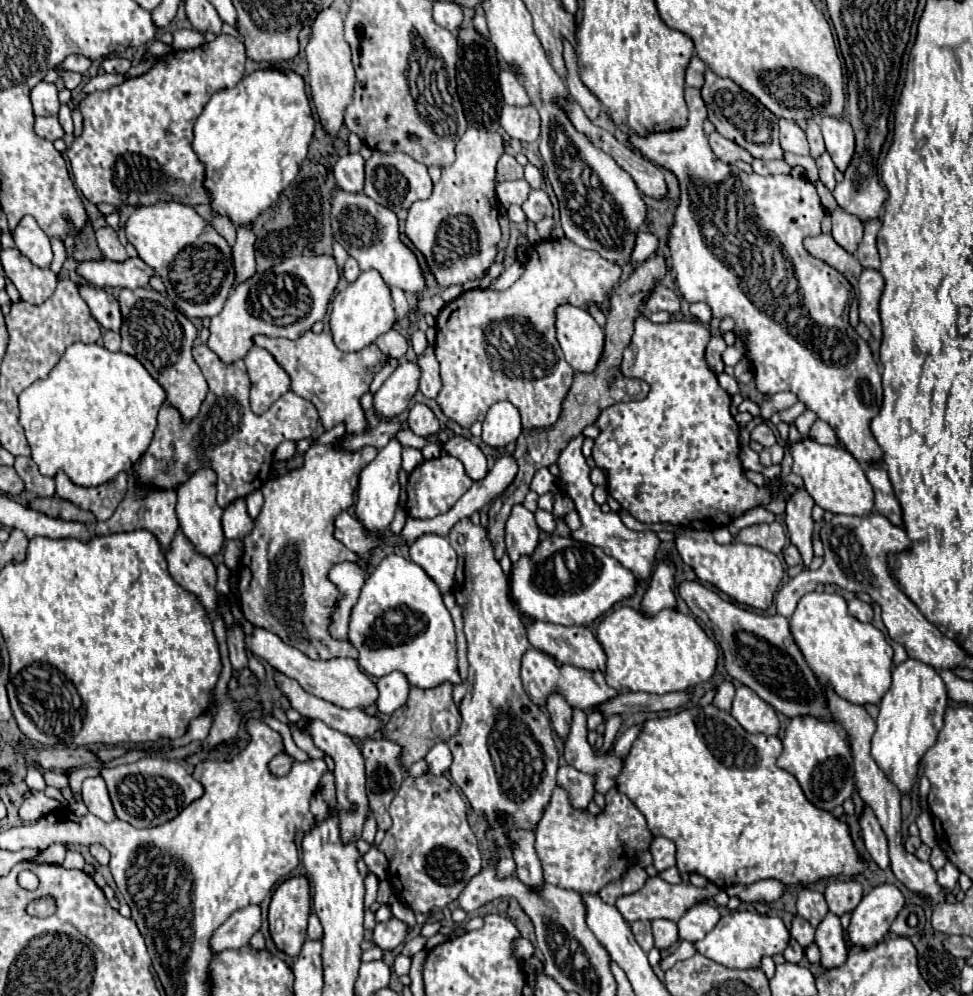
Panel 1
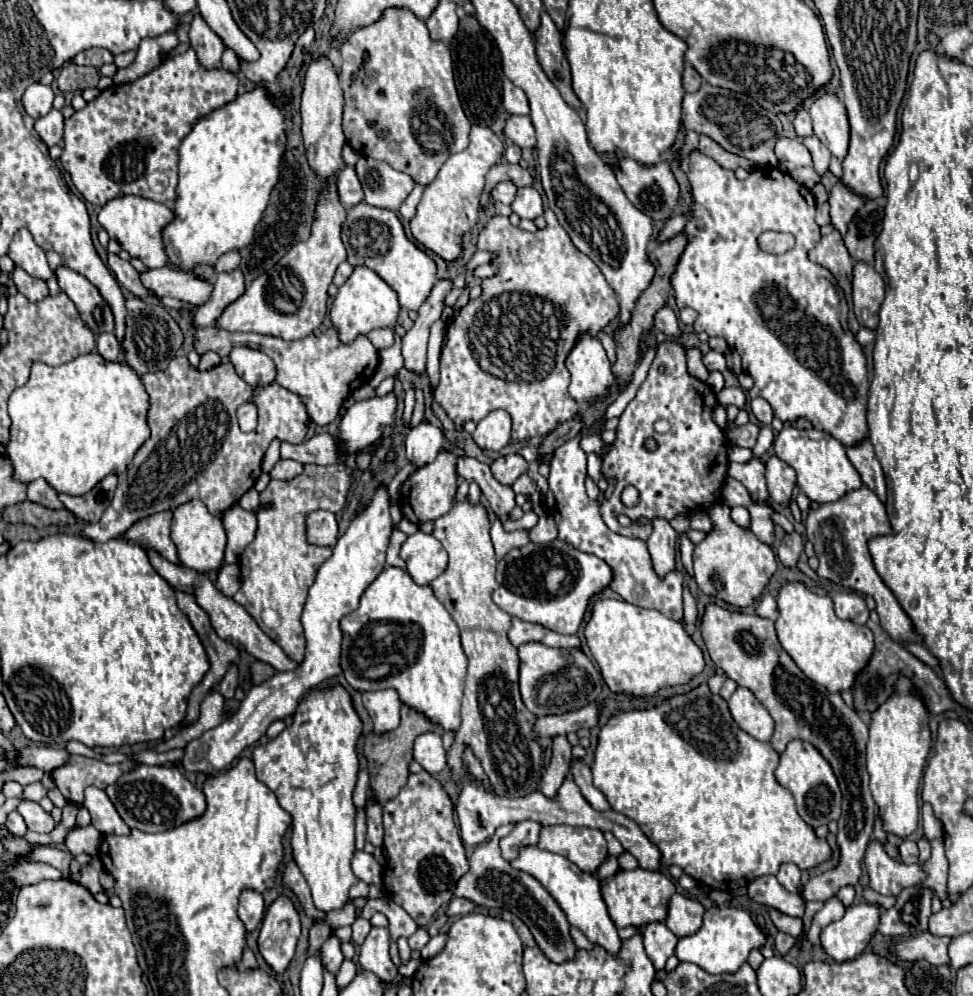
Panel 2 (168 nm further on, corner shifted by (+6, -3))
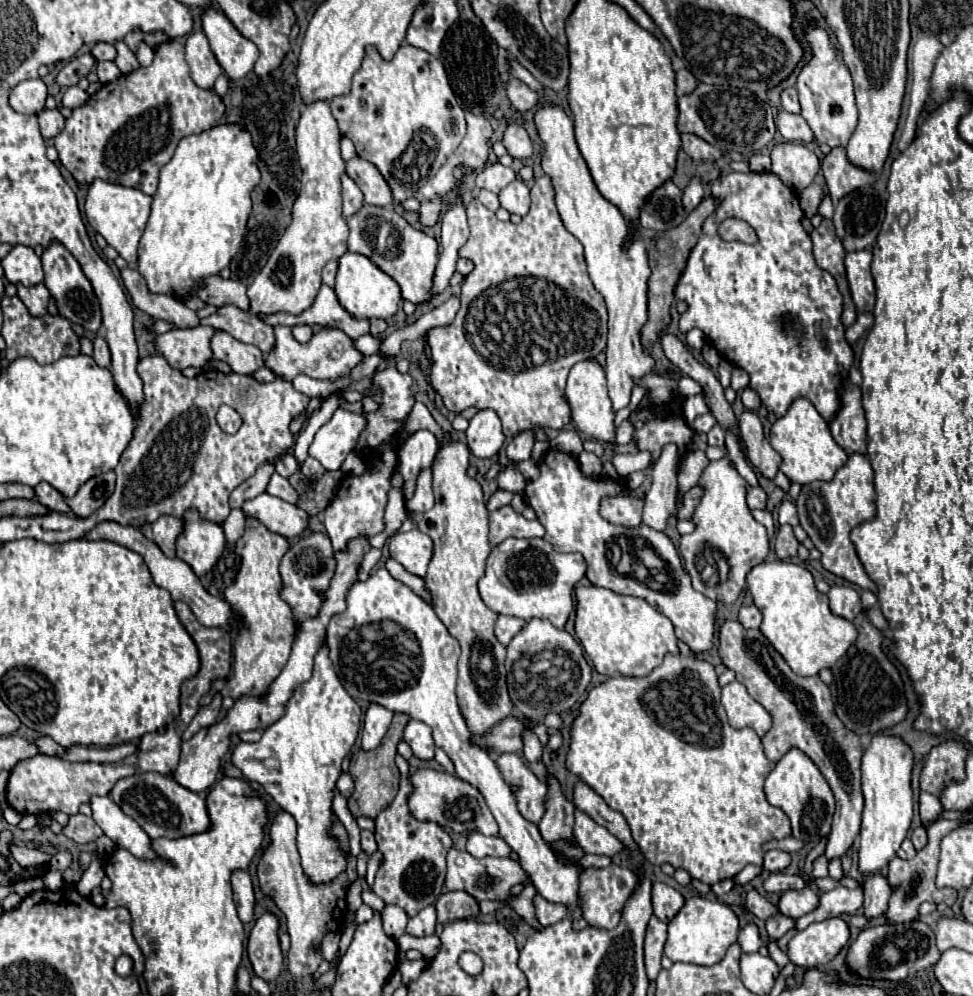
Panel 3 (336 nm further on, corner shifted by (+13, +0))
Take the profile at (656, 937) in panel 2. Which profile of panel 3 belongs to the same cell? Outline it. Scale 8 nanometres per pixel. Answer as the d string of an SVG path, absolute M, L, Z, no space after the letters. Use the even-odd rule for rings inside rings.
M651 916L645 934L645 968L649 980L655 980L661 970L661 956L665 942L667 942L667 924L661 922L657 916Z

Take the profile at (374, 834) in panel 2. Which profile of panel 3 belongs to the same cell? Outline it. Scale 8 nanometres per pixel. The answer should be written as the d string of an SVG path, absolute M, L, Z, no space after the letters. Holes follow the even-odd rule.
M361 830L361 848L367 854L373 854L377 850L377 844L375 844L375 838L373 838L371 830Z

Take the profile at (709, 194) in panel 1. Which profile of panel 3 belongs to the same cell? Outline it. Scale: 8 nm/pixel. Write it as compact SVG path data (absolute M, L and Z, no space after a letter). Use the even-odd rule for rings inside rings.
M725 170L711 182L711 196L717 200L717 208L707 216L699 242L691 250L687 266L675 286L675 298L689 306L687 312L681 314L679 330L689 332L699 328L725 360L743 368L749 374L749 388L759 394L763 406L775 414L775 418L781 418L791 402L807 398L827 422L833 422L841 408L839 394L849 380L853 350L845 340L846 329L841 322L843 297L831 274L821 270L813 260L813 244L803 228L805 216L797 194L773 172L743 174ZM727 218L745 220L753 230L761 230L761 242L749 246L723 240L717 230Z

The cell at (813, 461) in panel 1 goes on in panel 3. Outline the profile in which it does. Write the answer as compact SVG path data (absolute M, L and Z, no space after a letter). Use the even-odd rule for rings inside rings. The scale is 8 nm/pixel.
M805 398L795 400L793 406L787 410L787 414L773 422L769 442L783 458L781 472L791 482L797 482L801 486L811 484L815 480L829 482L835 476L835 470L839 470L839 466L845 466L845 462L849 458L847 452L843 448L839 448L837 442L833 440L833 436L829 432L829 424L821 418L821 414L815 410L815 406Z

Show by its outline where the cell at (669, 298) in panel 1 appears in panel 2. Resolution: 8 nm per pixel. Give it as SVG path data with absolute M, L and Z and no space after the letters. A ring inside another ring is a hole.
M666 305L658 311L658 317L656 317L656 329L666 333L668 337L680 337L680 327L678 327L678 317L674 315L674 311Z

